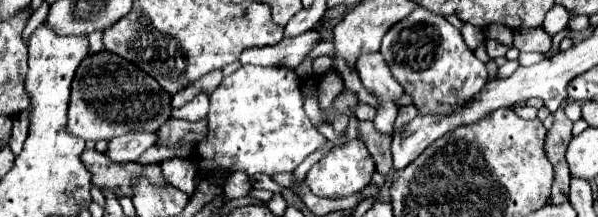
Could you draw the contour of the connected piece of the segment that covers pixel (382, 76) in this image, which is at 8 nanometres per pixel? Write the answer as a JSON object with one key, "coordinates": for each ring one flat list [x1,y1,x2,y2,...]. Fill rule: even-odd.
{"coordinates":[[379,54,361,56,357,60,357,72,361,76,363,86,379,100,377,114,373,120,375,128,383,134,389,134,397,116,397,100,401,98,403,88,391,76,389,68,383,64,383,58]]}

